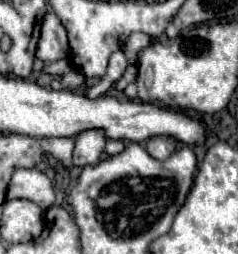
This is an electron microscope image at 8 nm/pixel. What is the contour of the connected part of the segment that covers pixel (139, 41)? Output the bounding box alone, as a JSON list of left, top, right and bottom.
[124,33,152,63]

